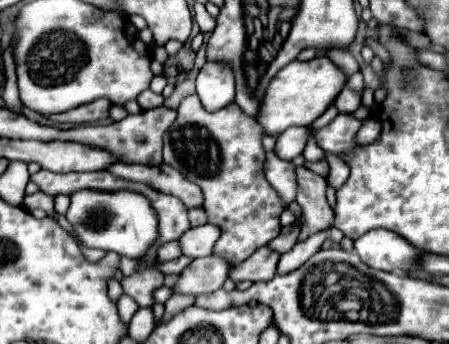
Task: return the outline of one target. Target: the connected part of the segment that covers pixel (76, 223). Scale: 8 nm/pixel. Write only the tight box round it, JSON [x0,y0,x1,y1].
[66,188,158,260]

